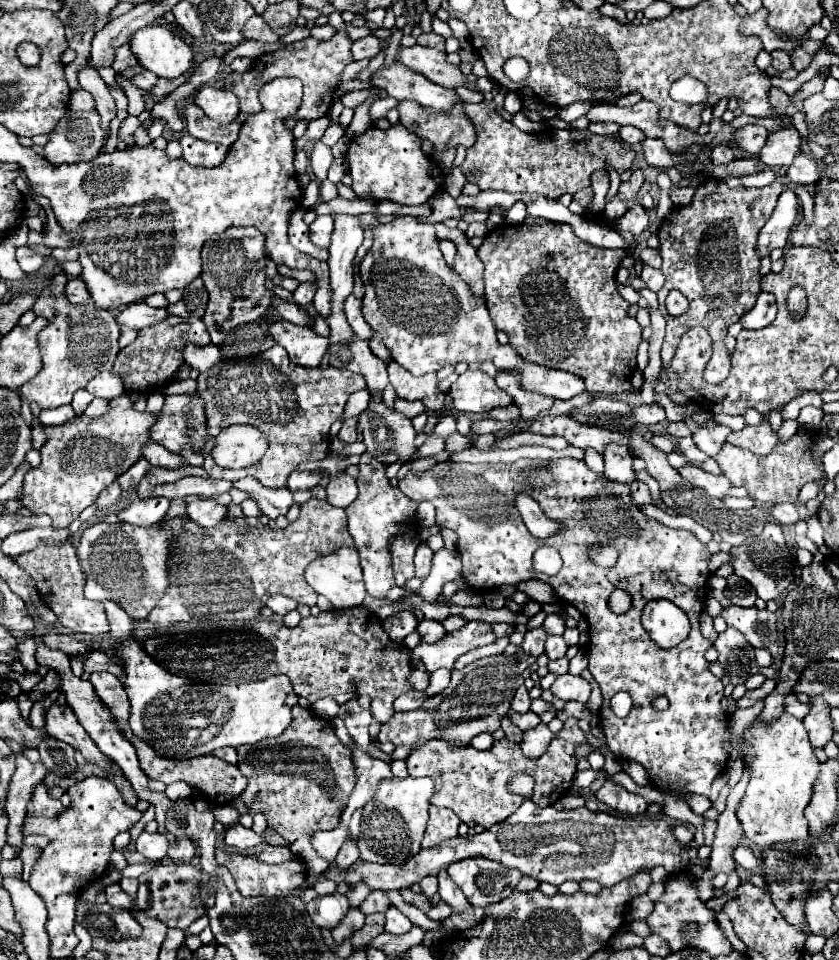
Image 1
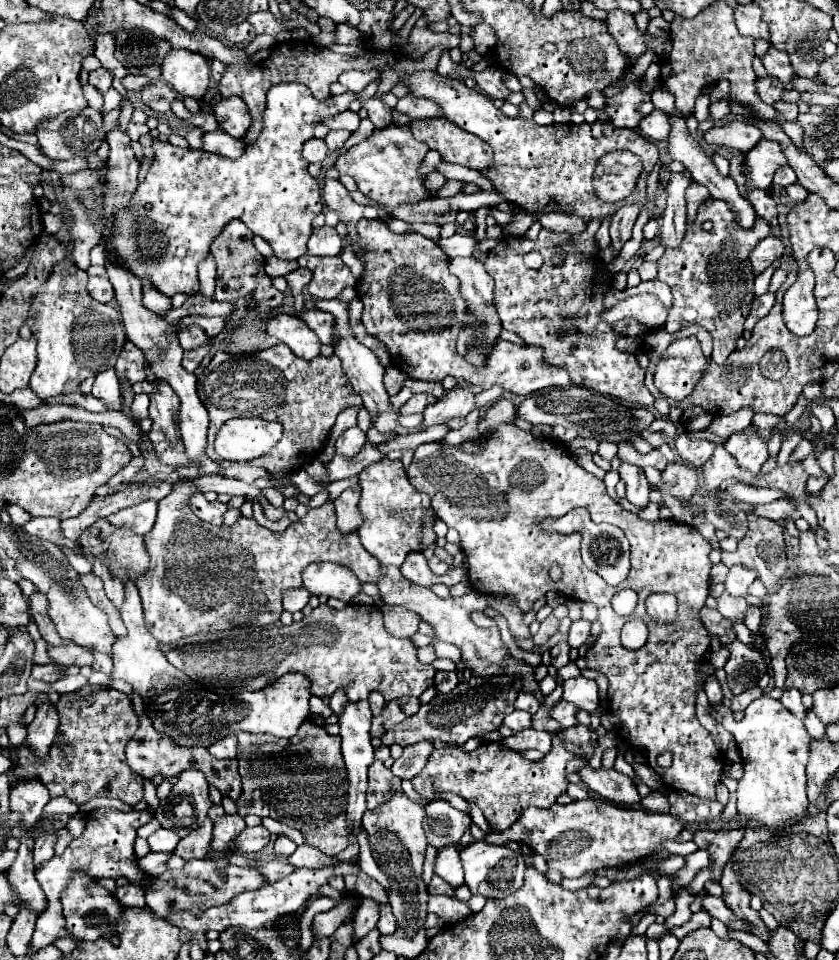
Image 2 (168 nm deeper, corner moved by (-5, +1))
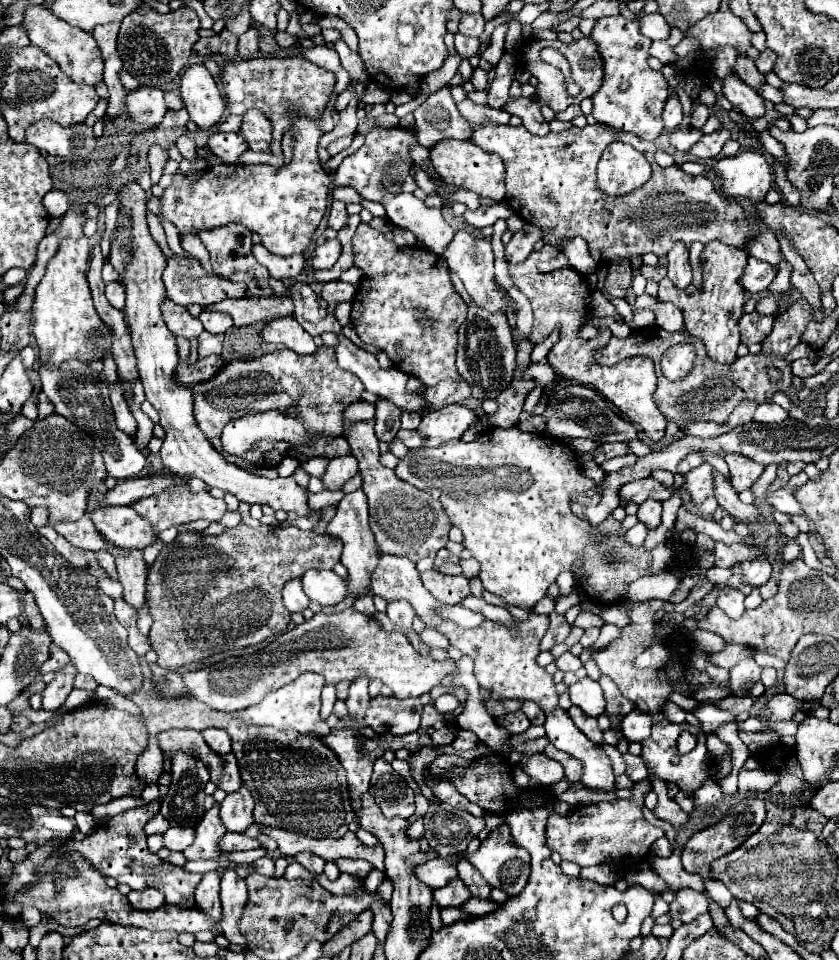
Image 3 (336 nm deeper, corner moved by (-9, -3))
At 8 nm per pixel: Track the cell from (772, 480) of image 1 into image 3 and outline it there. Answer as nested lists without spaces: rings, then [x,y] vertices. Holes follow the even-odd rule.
[[[702,464],[694,470],[690,470],[686,476],[686,490],[692,496],[694,508],[704,516],[712,516],[712,506],[716,506],[714,496],[714,468],[710,464]]]

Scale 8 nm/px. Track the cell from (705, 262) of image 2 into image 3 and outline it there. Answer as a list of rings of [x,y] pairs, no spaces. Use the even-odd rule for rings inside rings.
[[[712,240],[704,246],[700,254],[700,268],[702,268],[702,284],[680,290],[676,288],[668,278],[658,282],[658,298],[670,300],[682,308],[684,314],[684,328],[698,336],[710,354],[710,358],[732,364],[736,360],[736,348],[740,344],[740,332],[738,332],[738,320],[742,318],[742,308],[746,304],[746,290],[740,284],[740,276],[746,268],[748,252],[740,246],[726,246],[720,240]]]

